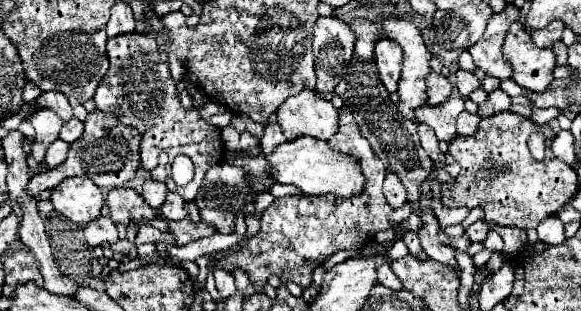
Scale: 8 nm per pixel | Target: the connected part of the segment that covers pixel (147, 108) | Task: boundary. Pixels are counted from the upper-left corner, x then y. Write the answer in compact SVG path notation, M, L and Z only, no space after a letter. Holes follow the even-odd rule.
M122 34L116 38L108 40L108 58L110 58L110 70L102 78L94 104L96 110L116 114L116 118L132 128L138 128L142 142L140 142L140 166L144 170L154 170L158 166L158 156L160 152L168 154L168 176L166 176L166 186L170 192L180 194L186 202L192 202L194 196L198 194L200 182L208 170L208 166L222 162L224 158L224 146L222 146L222 136L220 128L212 126L210 122L202 120L198 110L184 110L176 92L176 84L170 76L168 68L168 58L158 50L158 42L150 34ZM178 154L186 154L196 168L196 174L192 178L192 184L186 186L176 186L172 180L170 168L172 160Z

